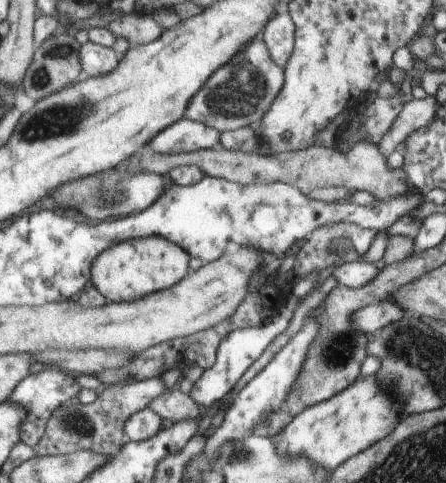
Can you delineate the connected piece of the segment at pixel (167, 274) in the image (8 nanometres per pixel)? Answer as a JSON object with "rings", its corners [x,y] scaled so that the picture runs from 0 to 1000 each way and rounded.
{"rings":[[[361,489],[276,497],[222,526],[209,557],[209,590],[249,625],[291,625],[372,600],[419,569],[424,524],[401,505]]]}

